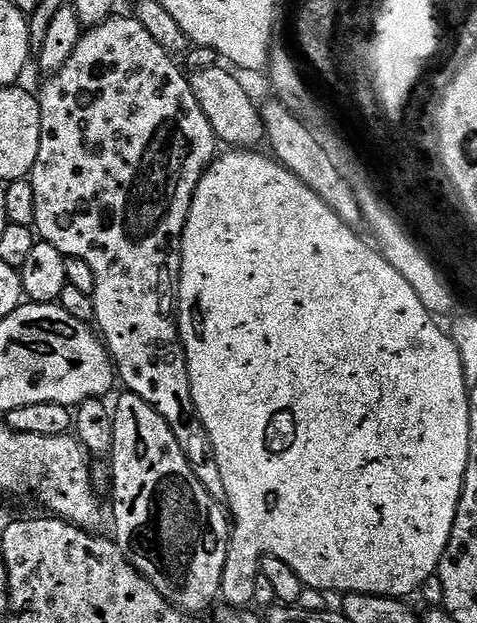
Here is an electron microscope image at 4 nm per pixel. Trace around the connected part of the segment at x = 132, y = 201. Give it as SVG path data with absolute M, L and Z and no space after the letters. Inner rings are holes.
M114 17L103 21L98 27L90 27L84 32L71 57L63 69L48 76L44 81L45 88L39 91L41 105L41 132L39 133L39 157L35 157L33 170L27 178L31 189L35 189L35 221L33 227L40 242L53 245L66 259L82 259L91 265L91 273L95 273L95 289L93 290L93 308L95 309L95 327L99 332L109 357L113 361L116 378L128 394L143 397L167 426L175 433L175 441L179 441L179 449L187 457L191 465L191 473L199 477L199 485L211 493L211 497L224 501L227 489L223 489L223 476L219 473L219 465L213 456L211 437L207 437L207 429L199 417L199 409L195 409L195 401L191 397L191 381L187 373L187 357L181 344L181 334L177 328L177 281L181 273L181 238L187 221L187 213L191 209L191 201L203 173L209 168L219 151L219 140L212 131L211 122L200 108L195 93L189 84L190 76L180 66L176 67L168 51L165 51L147 33L147 29L134 17L120 19Z

